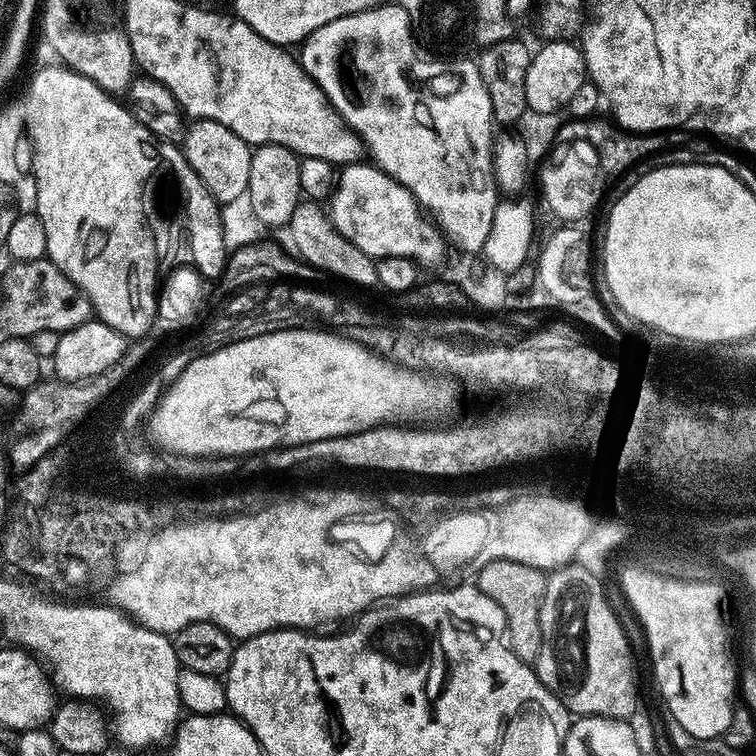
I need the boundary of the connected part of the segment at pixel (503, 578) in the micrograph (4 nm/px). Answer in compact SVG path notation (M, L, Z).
M509 560L490 562L486 566L482 566L482 570L474 577L475 587L480 588L482 594L486 594L486 598L490 598L490 602L498 602L498 606L506 618L508 646L520 660L539 661L542 650L540 611L547 581L548 576L541 569Z

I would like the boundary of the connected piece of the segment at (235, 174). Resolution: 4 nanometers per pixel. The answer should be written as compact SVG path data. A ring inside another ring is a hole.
M192 120L183 136L182 151L188 159L188 165L192 167L194 174L198 174L217 205L226 205L239 195L247 193L253 149L245 140L238 138L234 130L222 126L222 122Z

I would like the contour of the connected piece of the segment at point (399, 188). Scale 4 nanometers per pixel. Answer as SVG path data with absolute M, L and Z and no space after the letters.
M371 162L346 164L339 172L340 177L337 180L335 177L330 192L332 205L326 208L338 234L362 250L363 254L373 258L406 256L427 266L445 257L446 241L440 229L425 215L406 186L387 176Z

